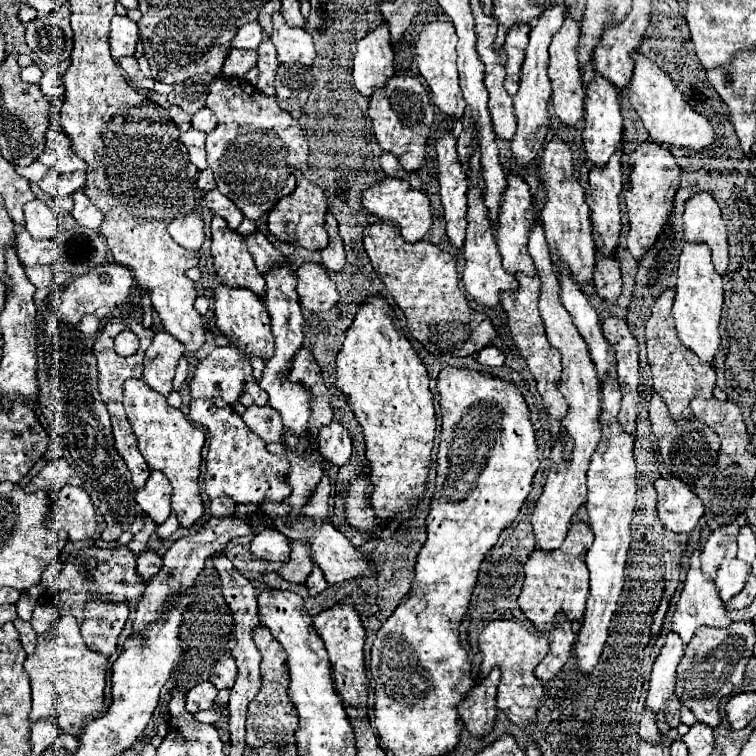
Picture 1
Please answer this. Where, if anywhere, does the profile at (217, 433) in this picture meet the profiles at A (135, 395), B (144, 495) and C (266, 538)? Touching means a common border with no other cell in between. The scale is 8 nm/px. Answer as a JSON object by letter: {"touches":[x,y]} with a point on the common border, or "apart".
{"A":{"touches":[198,426]},"B":"apart","C":"apart"}

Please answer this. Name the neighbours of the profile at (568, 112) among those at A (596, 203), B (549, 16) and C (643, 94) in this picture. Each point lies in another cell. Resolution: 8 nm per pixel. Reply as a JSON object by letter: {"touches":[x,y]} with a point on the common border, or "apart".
{"A":"apart","B":{"touches":[549,56]},"C":"apart"}

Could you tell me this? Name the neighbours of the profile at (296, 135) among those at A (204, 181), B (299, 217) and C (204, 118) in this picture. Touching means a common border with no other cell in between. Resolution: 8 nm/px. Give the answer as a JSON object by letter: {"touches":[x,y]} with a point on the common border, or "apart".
{"A":{"touches":[213,175]},"B":{"touches":[284,195]},"C":{"touches":[217,121]}}

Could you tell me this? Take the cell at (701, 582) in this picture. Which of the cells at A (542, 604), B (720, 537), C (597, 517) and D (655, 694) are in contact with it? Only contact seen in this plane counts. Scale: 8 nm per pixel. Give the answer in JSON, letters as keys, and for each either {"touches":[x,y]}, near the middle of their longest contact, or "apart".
{"A":"apart","B":{"touches":[703,570]},"C":"apart","D":{"touches":[680,638]}}

